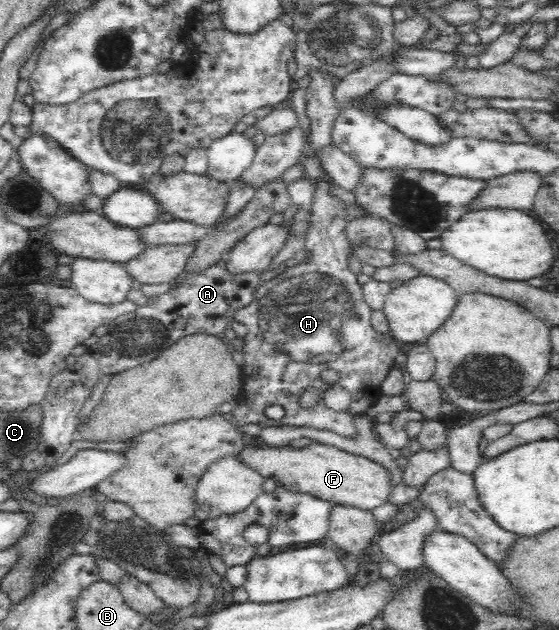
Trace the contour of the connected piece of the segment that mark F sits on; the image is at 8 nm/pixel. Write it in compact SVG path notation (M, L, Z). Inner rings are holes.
M316 442L303 448L246 445L239 454L240 461L265 478L267 485L308 493L334 505L353 506L367 511L389 502L392 486L389 474L382 465L330 445Z

